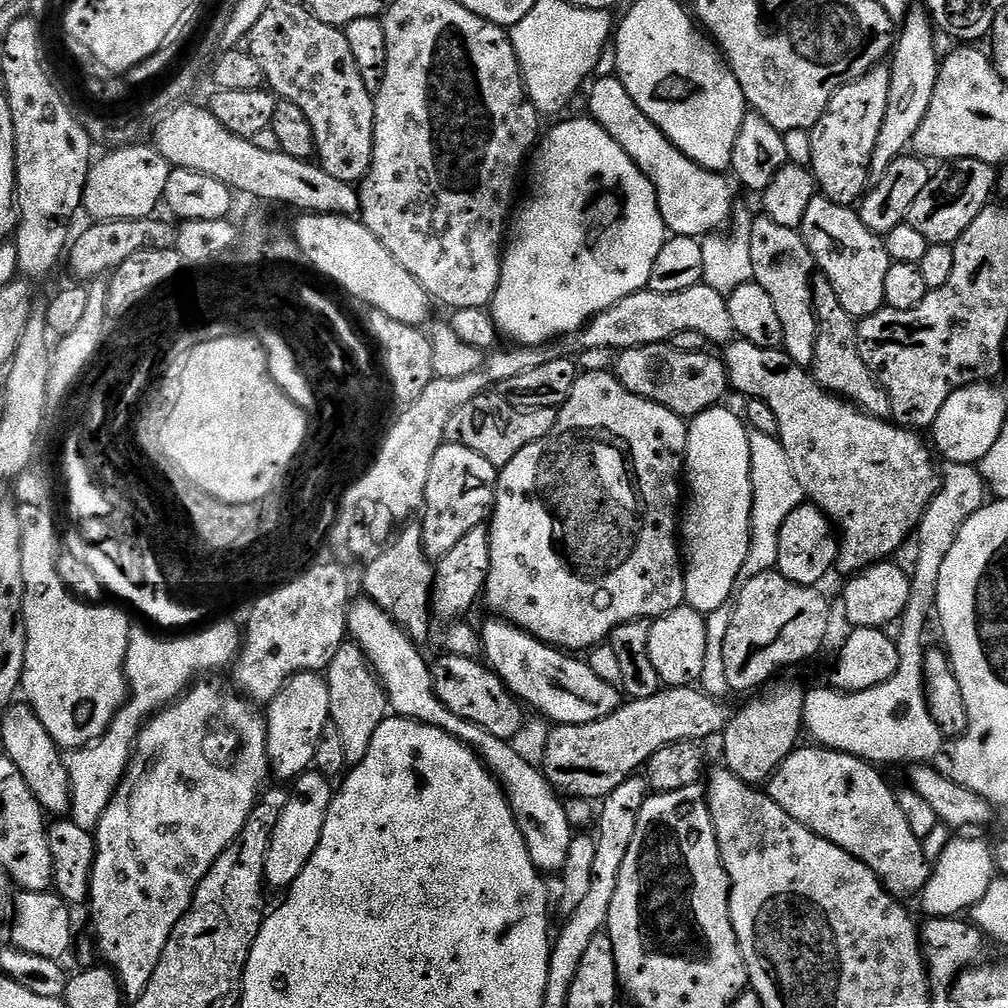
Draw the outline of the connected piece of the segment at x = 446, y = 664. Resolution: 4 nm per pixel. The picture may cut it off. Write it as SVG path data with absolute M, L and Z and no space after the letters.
M440 654L436 661L431 661L430 667L434 690L446 710L458 714L458 718L466 718L466 722L474 722L474 726L482 726L494 738L509 742L517 739L515 736L524 728L525 709L487 663L471 656Z

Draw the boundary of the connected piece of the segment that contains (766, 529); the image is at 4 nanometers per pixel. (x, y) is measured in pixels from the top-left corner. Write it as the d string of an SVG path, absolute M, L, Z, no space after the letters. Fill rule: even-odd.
M749 431L748 437L752 471L752 537L746 562L742 562L742 570L738 570L737 589L746 586L750 578L758 578L758 574L766 574L776 568L778 534L782 534L786 518L790 518L790 514L794 514L794 510L798 510L806 500L802 486L798 486L798 478L794 478L794 470L790 470L790 458L786 458L786 450L779 439L754 431ZM760 444L764 444L764 464L760 464Z

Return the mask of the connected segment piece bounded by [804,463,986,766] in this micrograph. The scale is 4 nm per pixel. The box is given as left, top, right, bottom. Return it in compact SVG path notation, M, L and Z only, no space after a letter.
M945 463L938 472L938 487L934 498L930 502L930 506L924 512L924 517L920 520L920 526L914 536L914 544L916 540L916 572L911 573L912 585L910 586L910 602L906 606L904 615L902 617L902 623L900 628L900 640L898 639L898 647L900 649L900 669L898 669L894 675L888 678L888 681L884 684L878 685L876 688L870 690L862 690L861 692L841 692L831 686L825 686L825 688L816 688L807 693L804 698L804 728L813 736L817 745L830 748L833 752L845 752L851 756L856 756L862 760L866 760L871 764L917 764L917 763L929 763L935 761L936 756L940 753L941 746L946 742L945 736L941 734L936 725L936 720L930 718L930 710L928 709L928 703L924 697L924 654L926 651L926 643L924 644L924 627L927 626L928 620L924 616L928 616L932 612L932 607L937 607L938 604L938 574L942 574L942 562L946 562L946 554L950 554L950 546L954 546L954 542L958 538L958 530L962 530L962 526L966 526L966 522L970 519L978 509L983 508L986 503L986 485L982 477L980 477L979 467L970 464L950 464Z

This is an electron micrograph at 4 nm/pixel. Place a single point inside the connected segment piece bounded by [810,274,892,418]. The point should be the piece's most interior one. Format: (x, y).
(838, 367)

